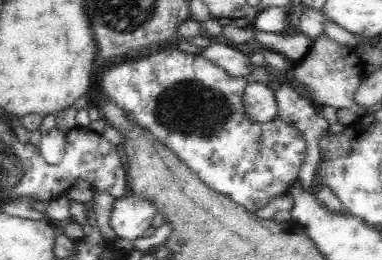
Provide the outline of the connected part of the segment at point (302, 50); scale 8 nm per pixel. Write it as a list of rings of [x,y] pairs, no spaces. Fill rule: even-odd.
[[[256,30],[252,38],[257,38],[262,44],[262,47],[269,47],[273,51],[277,51],[283,56],[286,56],[292,63],[305,58],[309,54],[309,50],[311,50],[313,44],[313,41],[303,33],[289,37],[284,33],[275,34]]]

